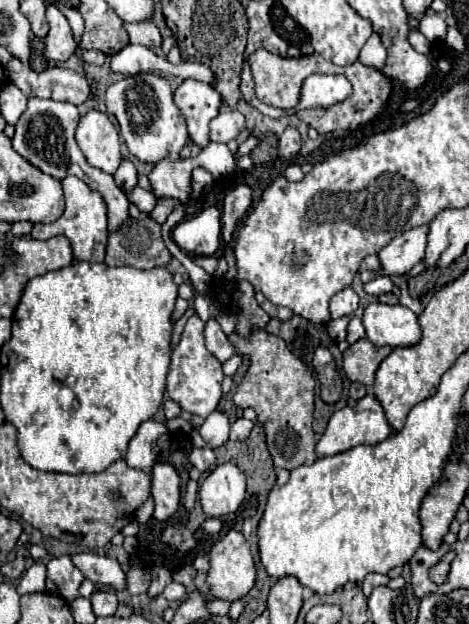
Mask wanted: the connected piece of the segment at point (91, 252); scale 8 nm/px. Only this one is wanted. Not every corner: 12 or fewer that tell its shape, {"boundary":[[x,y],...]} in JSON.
{"boundary":[[67,176],[63,216],[35,224],[31,236],[63,234],[75,260],[105,260],[103,198]]}

